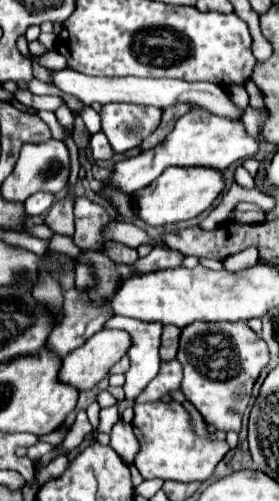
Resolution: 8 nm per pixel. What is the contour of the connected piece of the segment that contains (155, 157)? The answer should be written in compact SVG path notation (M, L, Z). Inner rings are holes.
M193 107L193 111L183 115L175 123L175 129L157 147L121 159L115 165L111 179L105 185L125 195L131 195L137 189L149 185L153 179L157 179L167 167L215 167L217 171L221 171L235 161L253 157L255 151L257 151L257 141L245 133L243 121L231 121L225 117L211 115L205 109Z

